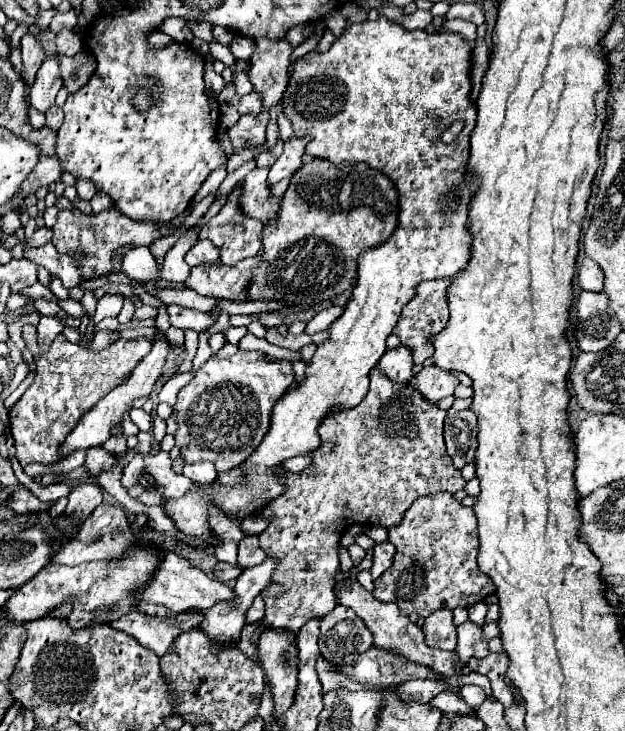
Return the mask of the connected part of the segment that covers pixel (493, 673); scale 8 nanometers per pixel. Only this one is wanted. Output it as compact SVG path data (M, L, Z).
M488 654L486 658L470 658L466 668L474 670L478 674L484 674L490 684L492 684L492 694L498 702L504 704L504 708L508 708L514 702L514 696L510 692L510 688L506 686L506 670L510 666L508 656L502 654Z

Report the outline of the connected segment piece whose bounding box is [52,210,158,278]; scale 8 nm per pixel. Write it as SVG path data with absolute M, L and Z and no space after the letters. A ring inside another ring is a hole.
M60 210L58 222L54 224L54 246L58 252L74 252L74 250L84 250L88 254L88 260L80 266L82 278L92 278L94 276L104 276L110 272L120 272L120 262L112 262L112 254L118 250L122 244L134 244L134 246L150 246L152 240L156 240L158 224L142 224L126 218L118 210L108 210L102 214L92 214L92 216L82 216L80 210Z

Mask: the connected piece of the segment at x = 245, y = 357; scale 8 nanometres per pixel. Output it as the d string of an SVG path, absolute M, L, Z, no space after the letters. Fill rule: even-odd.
M238 350L232 358L226 360L212 356L180 390L178 402L174 406L174 410L178 412L178 430L174 438L186 464L210 460L218 472L228 472L244 464L244 460L258 448L258 444L266 436L270 428L272 408L290 390L290 384L294 384L294 370L288 360L268 360L262 352L244 350Z

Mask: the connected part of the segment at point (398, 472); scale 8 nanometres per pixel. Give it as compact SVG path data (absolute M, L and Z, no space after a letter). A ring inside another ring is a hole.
M374 368L374 372L370 372L370 390L364 396L362 404L358 404L356 408L330 412L330 416L322 420L318 428L320 446L308 454L312 464L302 472L286 472L280 467L275 469L278 482L284 484L284 492L276 500L270 500L266 508L262 508L262 512L252 516L266 518L270 522L268 528L260 534L260 546L268 556L280 558L280 568L278 572L274 572L272 580L280 580L280 584L286 588L286 592L278 600L270 600L270 596L264 596L264 622L268 626L290 628L298 632L310 618L326 616L336 606L336 596L330 584L334 582L336 570L340 566L338 542L346 528L356 522L392 528L394 524L398 524L398 520L402 520L402 512L410 508L416 498L436 492L454 494L466 486L460 470L456 470L450 464L450 456L446 456L442 436L444 416L446 410L438 408L438 404L428 402L410 382L398 384L390 380L382 370Z

